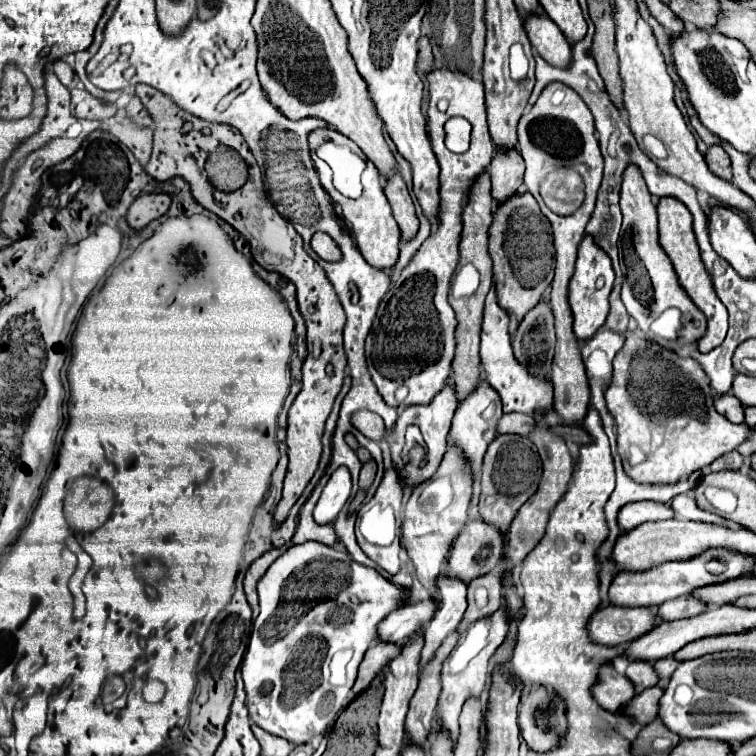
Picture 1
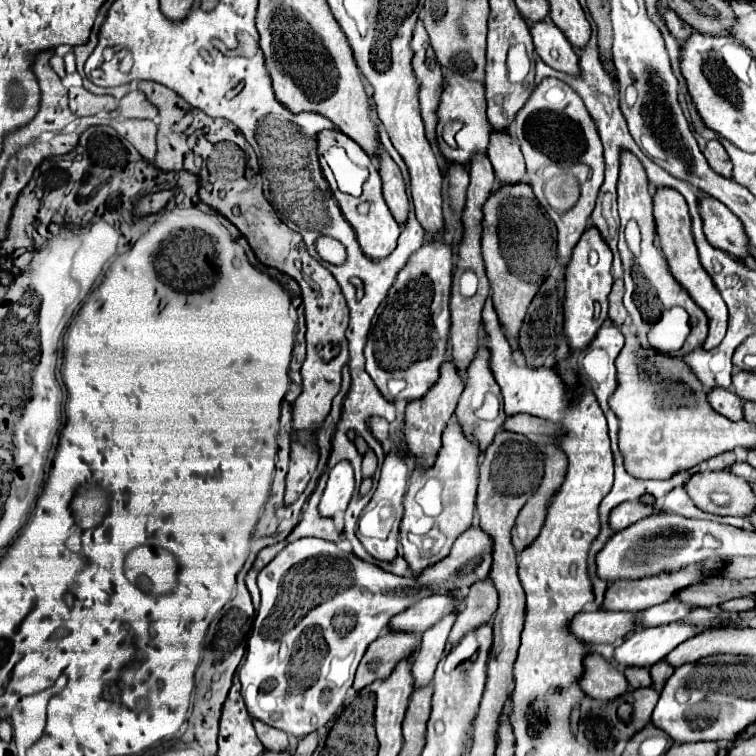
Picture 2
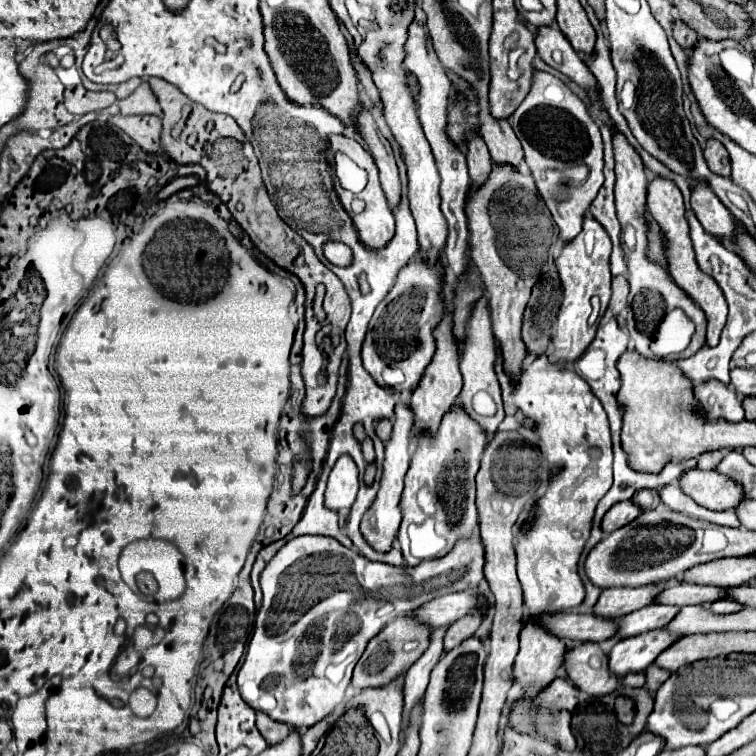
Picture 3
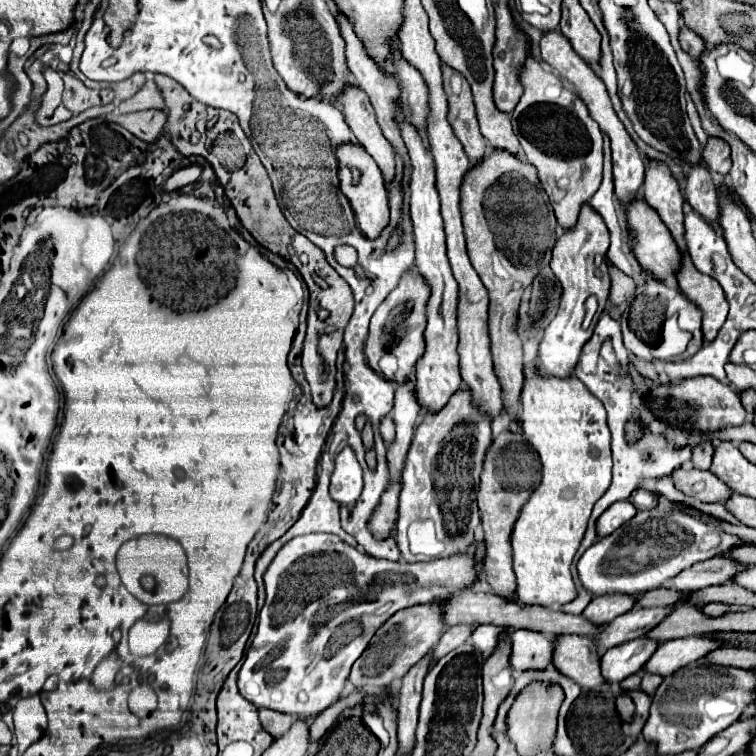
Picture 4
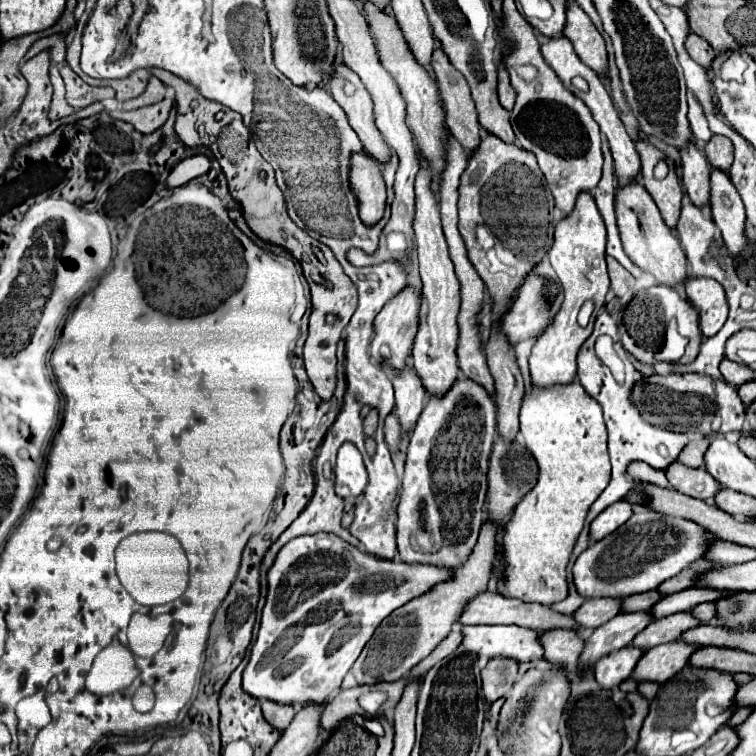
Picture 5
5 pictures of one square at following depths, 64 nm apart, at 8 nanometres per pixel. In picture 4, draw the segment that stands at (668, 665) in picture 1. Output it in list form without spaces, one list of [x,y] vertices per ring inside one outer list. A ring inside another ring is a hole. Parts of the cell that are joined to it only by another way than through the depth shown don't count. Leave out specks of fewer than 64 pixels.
[[[642,676],[642,684],[640,684],[640,690],[646,692],[648,696],[652,696],[656,692],[656,688],[660,686],[662,678],[660,676]]]

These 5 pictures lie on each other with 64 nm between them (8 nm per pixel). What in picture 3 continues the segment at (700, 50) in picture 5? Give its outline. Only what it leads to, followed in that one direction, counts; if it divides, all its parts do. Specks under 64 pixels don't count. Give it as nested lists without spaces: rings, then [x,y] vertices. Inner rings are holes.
[[[676,20],[676,22],[674,22],[674,38],[678,40],[678,44],[680,44],[686,52],[692,52],[692,48],[694,48],[696,42],[698,42],[698,34],[696,34],[692,28],[688,28],[682,20]]]

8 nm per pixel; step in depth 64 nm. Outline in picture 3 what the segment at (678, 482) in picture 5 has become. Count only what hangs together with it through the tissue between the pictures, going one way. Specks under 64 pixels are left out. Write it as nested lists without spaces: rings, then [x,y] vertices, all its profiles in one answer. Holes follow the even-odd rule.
[[[692,468],[684,472],[680,476],[680,488],[700,506],[706,506],[710,510],[730,510],[744,498],[740,484],[728,480],[726,476],[720,476],[714,470],[704,472]]]

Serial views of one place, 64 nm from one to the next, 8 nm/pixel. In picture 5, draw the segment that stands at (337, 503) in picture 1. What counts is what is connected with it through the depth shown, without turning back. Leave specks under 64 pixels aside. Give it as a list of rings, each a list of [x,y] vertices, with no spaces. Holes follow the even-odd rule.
[[[344,442],[340,446],[334,472],[336,472],[336,494],[338,496],[358,498],[364,492],[368,484],[368,474],[362,462],[362,454],[352,442]]]

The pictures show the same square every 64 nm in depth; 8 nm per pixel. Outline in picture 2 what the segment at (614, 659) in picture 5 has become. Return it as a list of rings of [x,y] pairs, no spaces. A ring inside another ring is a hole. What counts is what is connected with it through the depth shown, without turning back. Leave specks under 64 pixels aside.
[[[672,622],[666,626],[656,628],[642,628],[626,636],[626,640],[616,646],[614,658],[622,668],[638,666],[650,668],[652,664],[660,662],[668,652],[672,652],[678,644],[696,636],[706,628],[692,628],[688,622]]]

